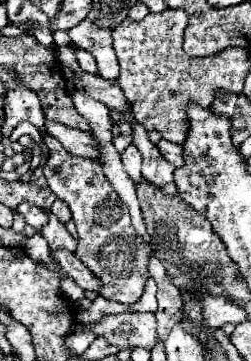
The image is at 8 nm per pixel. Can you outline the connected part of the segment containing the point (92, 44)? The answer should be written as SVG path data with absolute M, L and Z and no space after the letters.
M81 21L73 29L69 29L69 37L77 49L89 51L101 63L101 77L119 77L119 63L111 45L111 29L99 29L91 21Z

